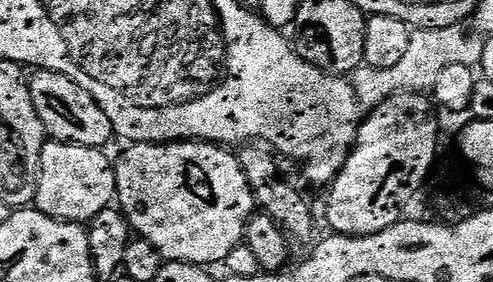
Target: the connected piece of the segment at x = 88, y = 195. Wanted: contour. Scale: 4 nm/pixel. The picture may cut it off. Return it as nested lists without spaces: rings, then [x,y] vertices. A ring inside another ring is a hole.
[[[45,141],[40,161],[35,209],[60,222],[87,224],[98,212],[109,209],[116,196],[116,167],[113,159],[95,146]]]

